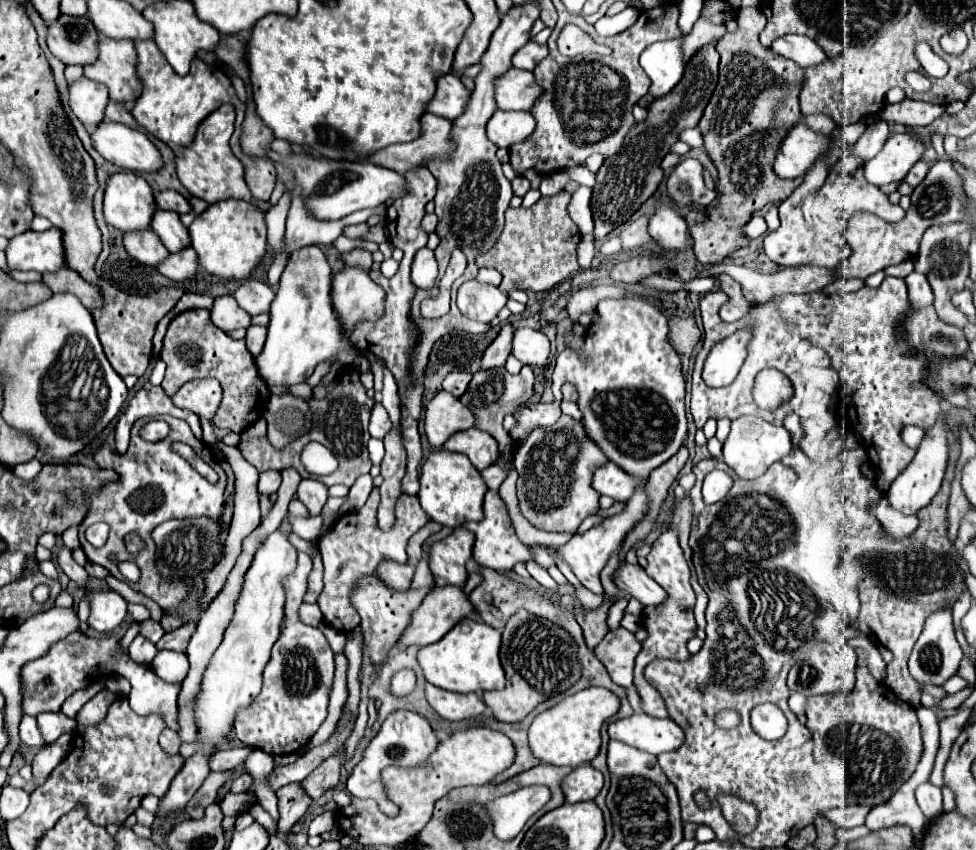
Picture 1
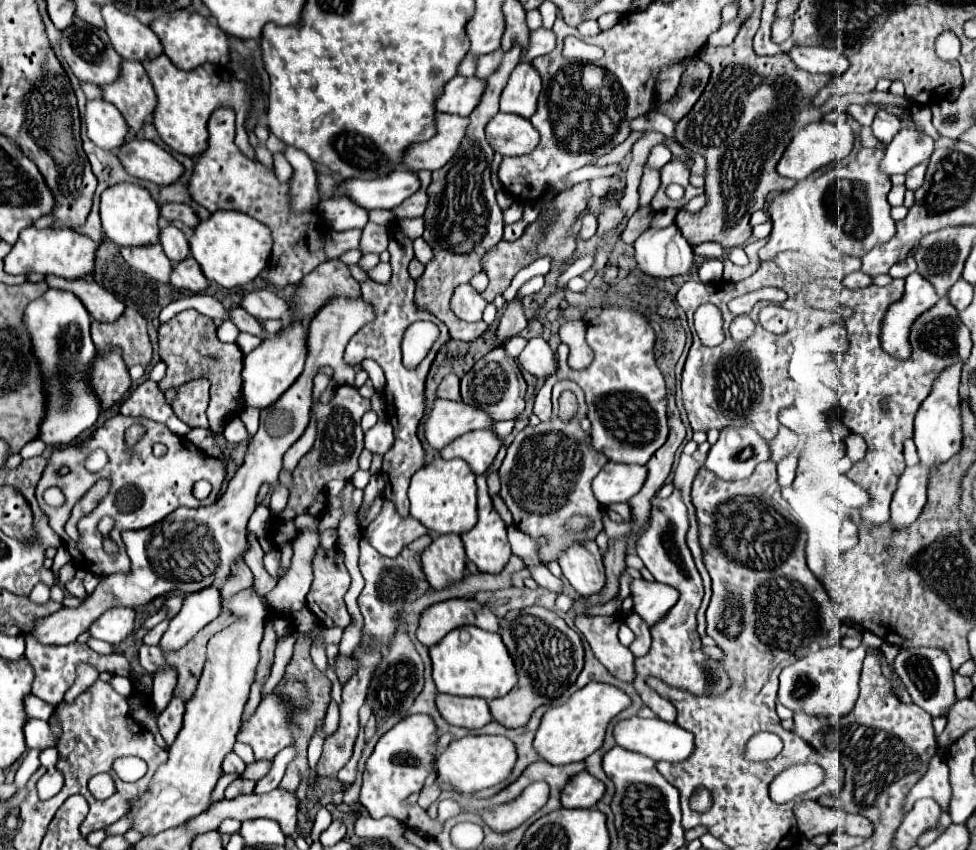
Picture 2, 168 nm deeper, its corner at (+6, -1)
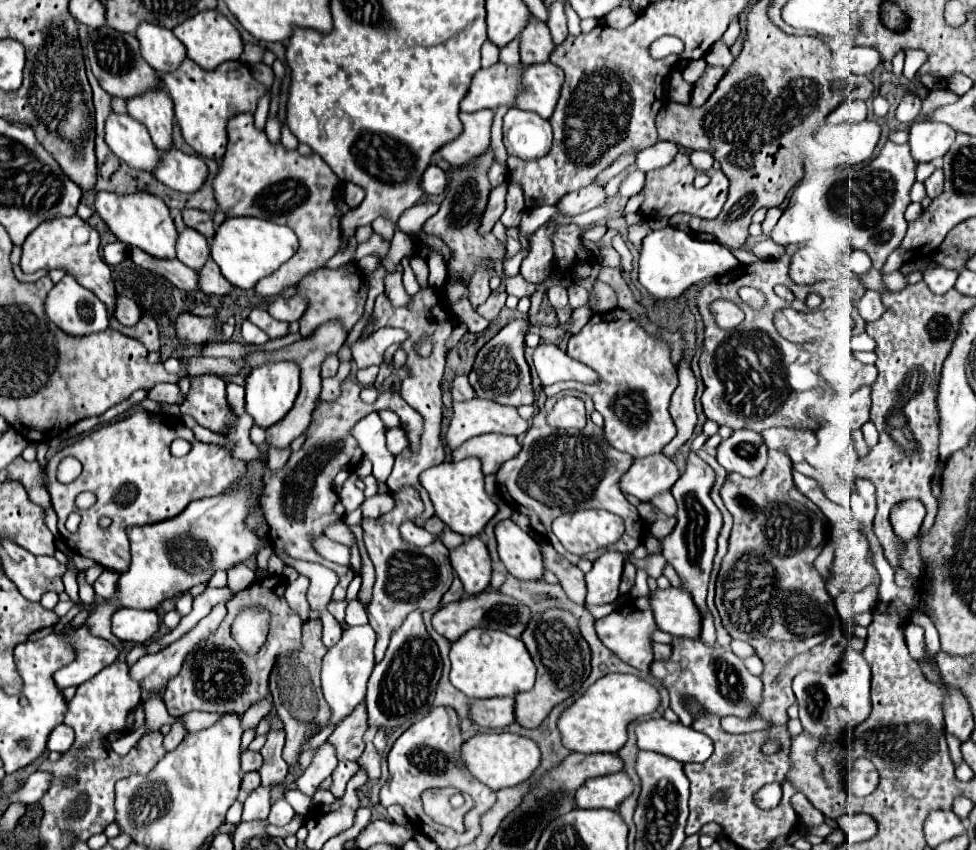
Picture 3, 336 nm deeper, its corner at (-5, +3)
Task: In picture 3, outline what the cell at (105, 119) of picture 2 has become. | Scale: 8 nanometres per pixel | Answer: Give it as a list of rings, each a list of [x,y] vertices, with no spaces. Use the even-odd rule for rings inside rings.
[[[112,112],[106,120],[106,144],[128,166],[152,172],[158,164],[160,150],[152,144],[148,130],[130,114]]]

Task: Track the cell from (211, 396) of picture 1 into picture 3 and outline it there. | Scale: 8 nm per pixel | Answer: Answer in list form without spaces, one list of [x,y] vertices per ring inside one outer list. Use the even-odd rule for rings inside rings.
[[[198,376],[192,380],[190,394],[180,406],[182,416],[192,416],[212,432],[226,432],[234,420],[226,402],[226,384],[218,376]]]

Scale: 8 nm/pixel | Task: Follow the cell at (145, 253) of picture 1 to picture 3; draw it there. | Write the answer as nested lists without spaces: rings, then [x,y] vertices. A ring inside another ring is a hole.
[[[132,248],[130,250],[130,258],[136,266],[142,266],[146,270],[152,270],[160,276],[164,276],[166,280],[170,280],[176,288],[180,290],[186,290],[186,292],[192,292],[192,290],[198,290],[198,276],[196,276],[196,270],[184,266],[178,258],[172,258],[172,260],[162,260],[162,258],[156,258],[156,256],[150,256],[146,254],[144,250],[140,248]]]

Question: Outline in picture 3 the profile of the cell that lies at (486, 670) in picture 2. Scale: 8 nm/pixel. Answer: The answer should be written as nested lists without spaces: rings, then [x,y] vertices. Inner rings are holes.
[[[472,628],[456,642],[450,650],[450,682],[454,688],[470,698],[494,698],[494,696],[516,696],[518,692],[532,690],[536,678],[536,666],[520,638],[512,638],[500,630]]]

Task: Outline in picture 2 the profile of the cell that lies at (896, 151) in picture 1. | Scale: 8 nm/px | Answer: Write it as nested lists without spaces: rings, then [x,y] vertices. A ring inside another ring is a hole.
[[[901,128],[887,144],[881,170],[889,176],[905,174],[913,166],[925,162],[935,150],[935,140],[917,128]]]

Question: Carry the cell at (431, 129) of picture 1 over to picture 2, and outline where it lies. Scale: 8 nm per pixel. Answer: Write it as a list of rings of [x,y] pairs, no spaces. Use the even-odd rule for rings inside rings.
[[[437,114],[437,134],[427,142],[413,144],[403,156],[403,166],[411,172],[439,170],[449,162],[453,152],[457,152],[467,126],[469,118]]]

